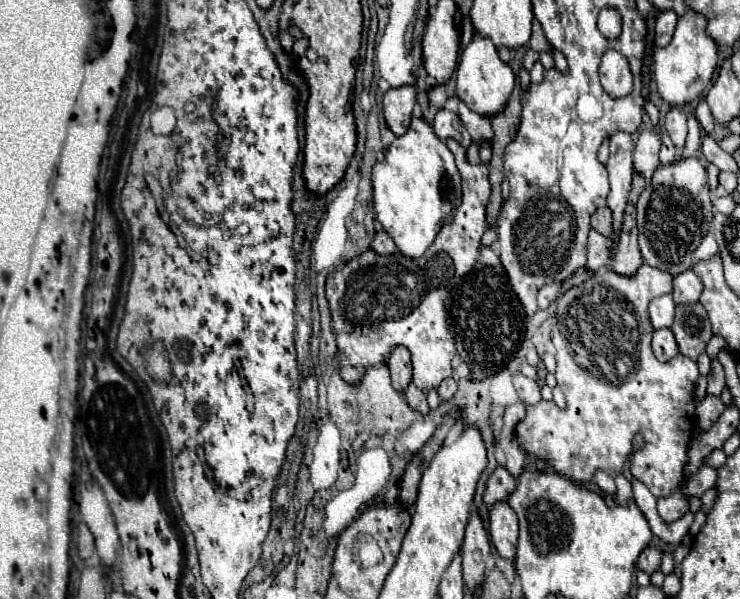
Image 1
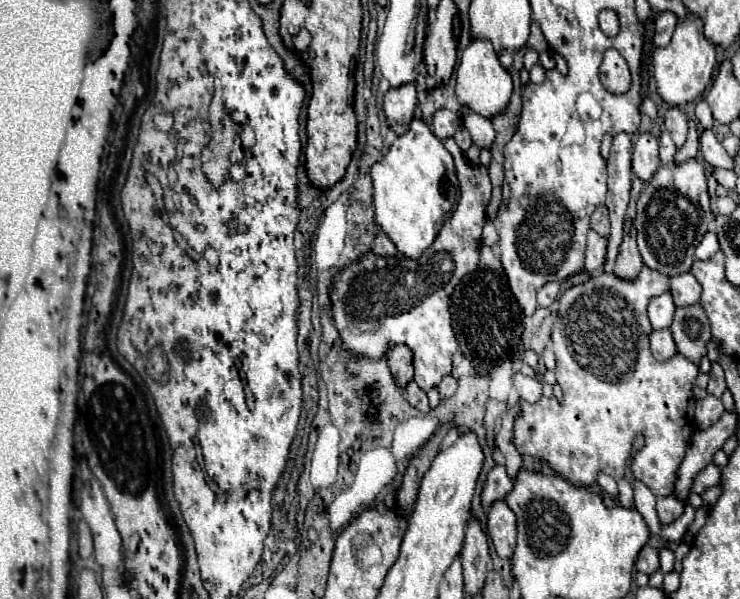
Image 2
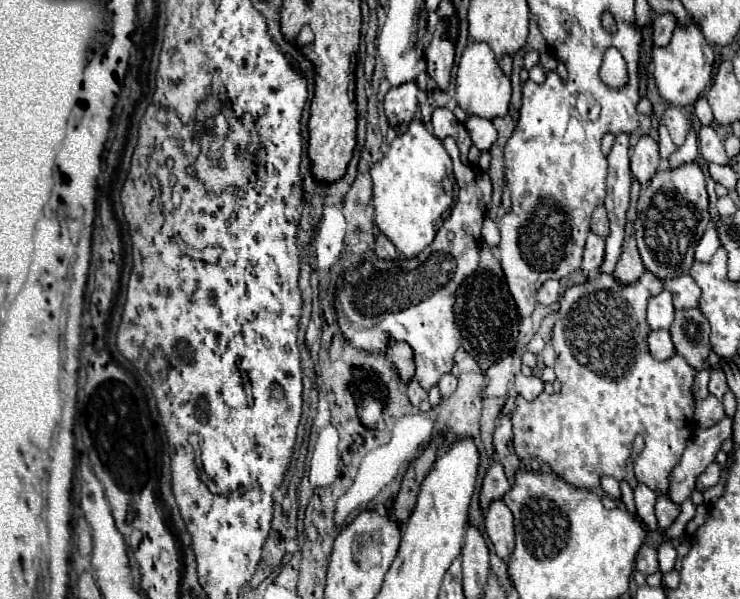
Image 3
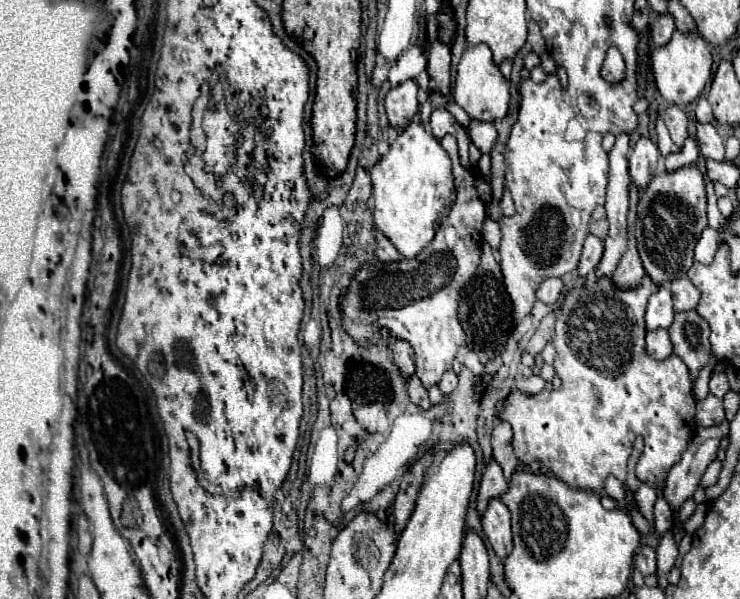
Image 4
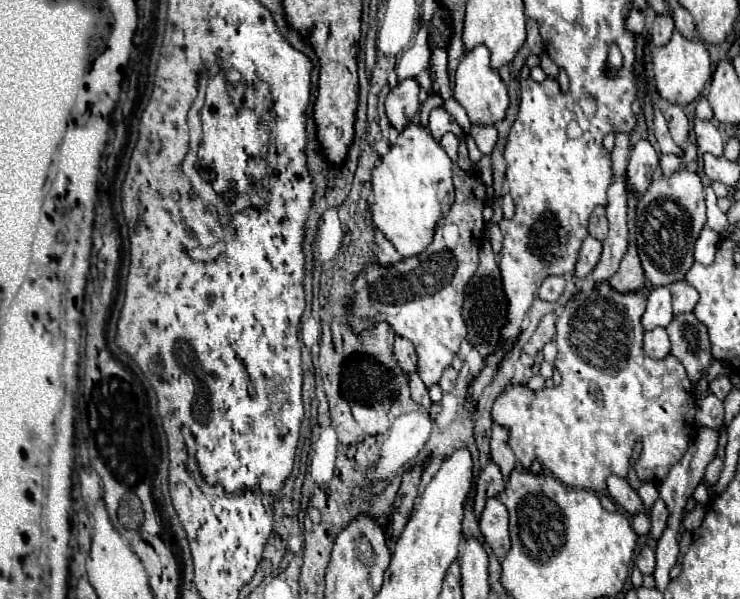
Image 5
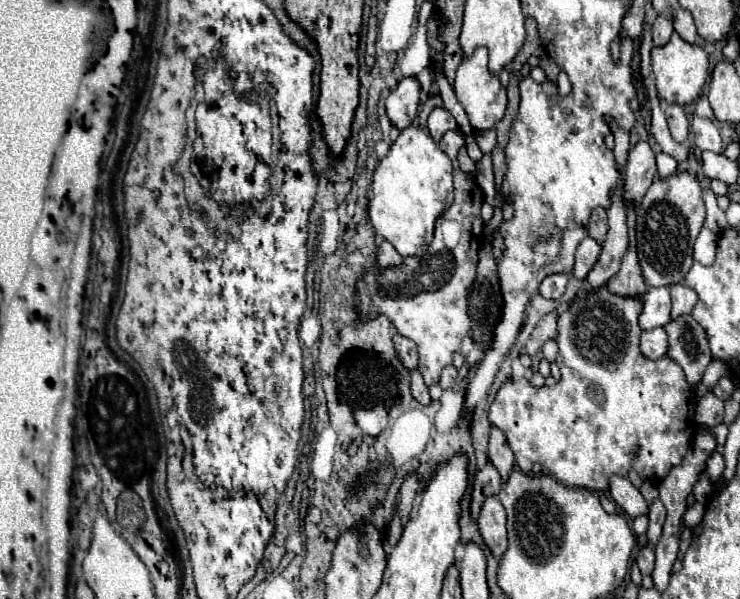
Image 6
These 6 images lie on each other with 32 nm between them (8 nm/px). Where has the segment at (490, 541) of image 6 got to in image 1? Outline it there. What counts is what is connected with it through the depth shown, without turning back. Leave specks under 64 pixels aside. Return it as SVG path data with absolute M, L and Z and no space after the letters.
M496 502L490 510L490 538L502 558L514 558L516 540L518 540L518 520L516 512L508 506L508 502Z

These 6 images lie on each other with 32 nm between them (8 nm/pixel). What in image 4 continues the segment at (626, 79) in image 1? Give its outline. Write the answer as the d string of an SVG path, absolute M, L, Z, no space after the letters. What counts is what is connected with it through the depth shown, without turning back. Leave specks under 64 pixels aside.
M610 46L608 54L606 54L606 60L602 66L602 76L608 82L618 82L624 76L624 58L616 46Z

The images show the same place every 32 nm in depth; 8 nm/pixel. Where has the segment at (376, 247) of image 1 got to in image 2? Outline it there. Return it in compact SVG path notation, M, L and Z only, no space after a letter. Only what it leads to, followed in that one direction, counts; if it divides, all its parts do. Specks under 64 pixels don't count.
M380 232L372 244L372 252L376 256L396 256L396 246L390 242L390 238L384 232Z

